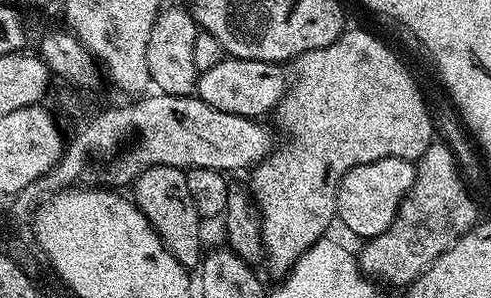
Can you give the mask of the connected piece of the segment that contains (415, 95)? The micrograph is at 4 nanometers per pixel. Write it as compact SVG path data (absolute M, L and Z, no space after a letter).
M346 29L345 33L339 35L334 42L327 44L327 48L315 48L311 52L300 54L295 59L295 66L297 66L297 82L295 78L295 81L275 106L278 126L276 129L278 131L281 129L289 139L282 146L280 143L273 153L265 157L258 166L252 167L251 173L248 175L248 177L250 176L249 182L247 181L247 189L253 195L257 213L261 216L261 235L265 245L264 261L269 262L270 268L277 273L277 276L288 274L292 266L299 260L299 256L303 256L303 252L307 252L307 248L311 248L319 239L326 237L328 230L325 229L337 218L337 189L343 176L347 176L347 172L351 172L351 168L359 168L359 164L371 164L375 160L383 160L384 158L416 160L423 156L423 152L427 152L427 148L435 140L434 124L429 112L429 105L425 102L422 87L417 87L413 83L408 68L375 35L368 34L365 30Z

